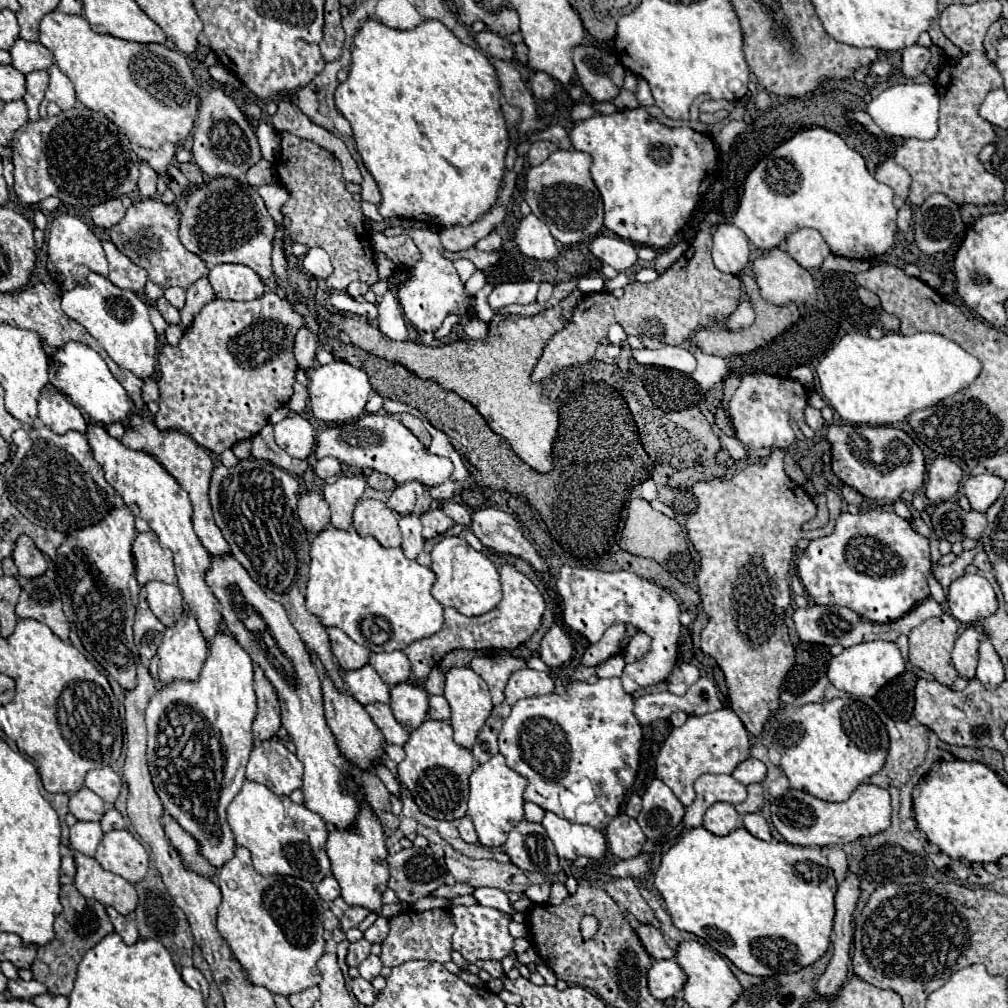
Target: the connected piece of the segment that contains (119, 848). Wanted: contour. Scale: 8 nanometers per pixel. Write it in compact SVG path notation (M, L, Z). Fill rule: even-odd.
M128 830L104 834L94 858L104 870L118 874L132 884L140 882L148 872L148 852Z

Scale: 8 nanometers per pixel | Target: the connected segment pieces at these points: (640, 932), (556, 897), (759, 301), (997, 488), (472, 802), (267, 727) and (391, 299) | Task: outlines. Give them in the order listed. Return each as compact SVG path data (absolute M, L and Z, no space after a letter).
M638 924L634 928L636 936L640 938L640 942L644 944L648 956L652 960L660 960L660 958L672 958L674 956L674 950L670 950L664 942L664 936L660 934L660 930L656 930L654 926L650 924Z
M554 882L554 884L552 884L552 892L550 892L550 900L548 900L548 904L558 906L558 904L562 904L566 898L568 898L568 890L564 888L564 884Z
M740 274L740 280L744 284L744 290L754 306L754 314L756 314L756 320L752 326L748 328L742 328L742 330L736 330L736 332L728 332L726 328L700 328L692 334L692 342L704 352L704 354L716 354L716 356L730 356L730 354L746 354L746 352L752 352L764 344L768 344L770 340L774 340L782 330L786 330L788 326L792 326L792 322L796 322L796 318L800 318L800 310L796 304L786 304L786 306L776 306L776 304L770 304L766 302L764 298L760 298L760 292L758 292L758 286L756 286L756 280L750 276L750 274Z
M978 474L978 476L966 478L962 488L964 488L964 496L968 498L972 510L986 512L990 504L994 504L996 498L1002 494L1004 480L996 478L994 474Z
M502 754L492 756L488 762L480 764L478 770L470 774L470 798L468 798L468 812L466 816L472 818L478 842L486 848L500 848L508 832L524 818L524 798L522 792L528 786L528 780L506 766L506 760Z
M256 666L254 670L254 690L258 696L258 712L252 724L252 732L256 740L270 740L280 728L280 706L276 692L264 672Z
M388 290L378 302L378 328L392 340L408 340L408 330L396 290Z

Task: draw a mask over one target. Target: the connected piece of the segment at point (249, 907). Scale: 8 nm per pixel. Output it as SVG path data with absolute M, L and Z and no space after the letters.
M236 846L234 856L218 870L218 888L222 890L222 904L218 910L218 930L228 940L236 960L240 962L242 970L248 974L252 984L268 988L272 994L290 996L294 992L306 990L316 986L322 976L316 968L318 958L324 954L324 938L322 938L322 918L320 918L320 896L316 888L302 878L294 876L262 876L254 870L250 854L246 848Z

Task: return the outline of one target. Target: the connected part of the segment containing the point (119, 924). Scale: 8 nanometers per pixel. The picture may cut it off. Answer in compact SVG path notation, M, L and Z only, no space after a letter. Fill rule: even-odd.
M108 908L108 916L110 916L110 922L114 924L114 932L120 934L126 944L134 944L140 938L134 916L122 916L114 908Z

